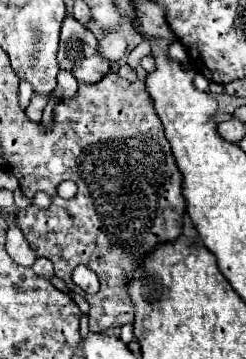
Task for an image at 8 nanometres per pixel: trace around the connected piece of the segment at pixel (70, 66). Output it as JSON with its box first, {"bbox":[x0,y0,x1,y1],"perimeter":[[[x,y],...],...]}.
{"bbox":[57,17,111,83],"perimeter":[[[65,17],[63,21],[57,61],[79,83],[97,83],[111,71],[109,61],[99,55],[95,35],[73,17]]]}

